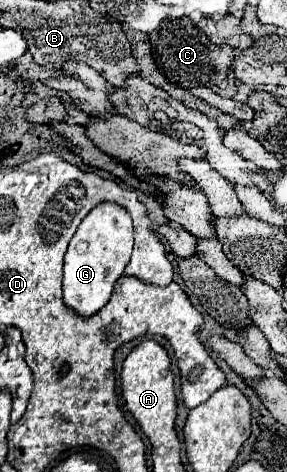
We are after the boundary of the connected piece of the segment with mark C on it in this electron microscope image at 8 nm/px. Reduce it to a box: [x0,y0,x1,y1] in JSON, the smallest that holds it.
[147,17,239,97]

